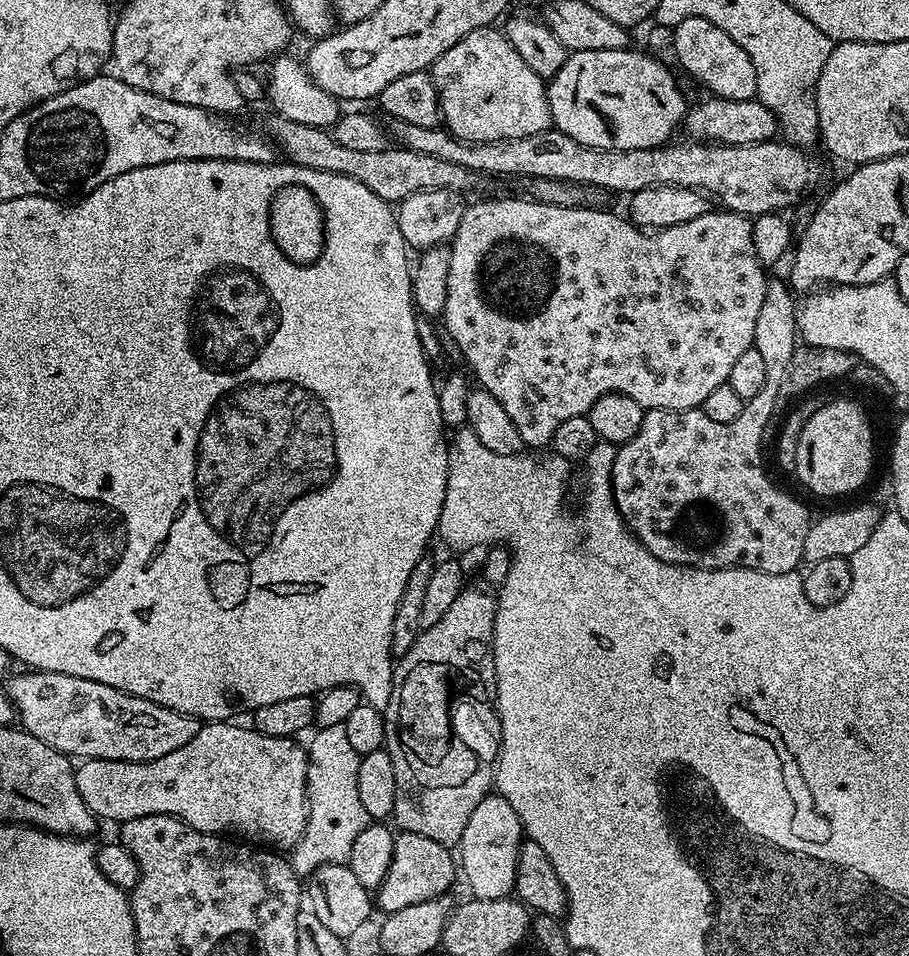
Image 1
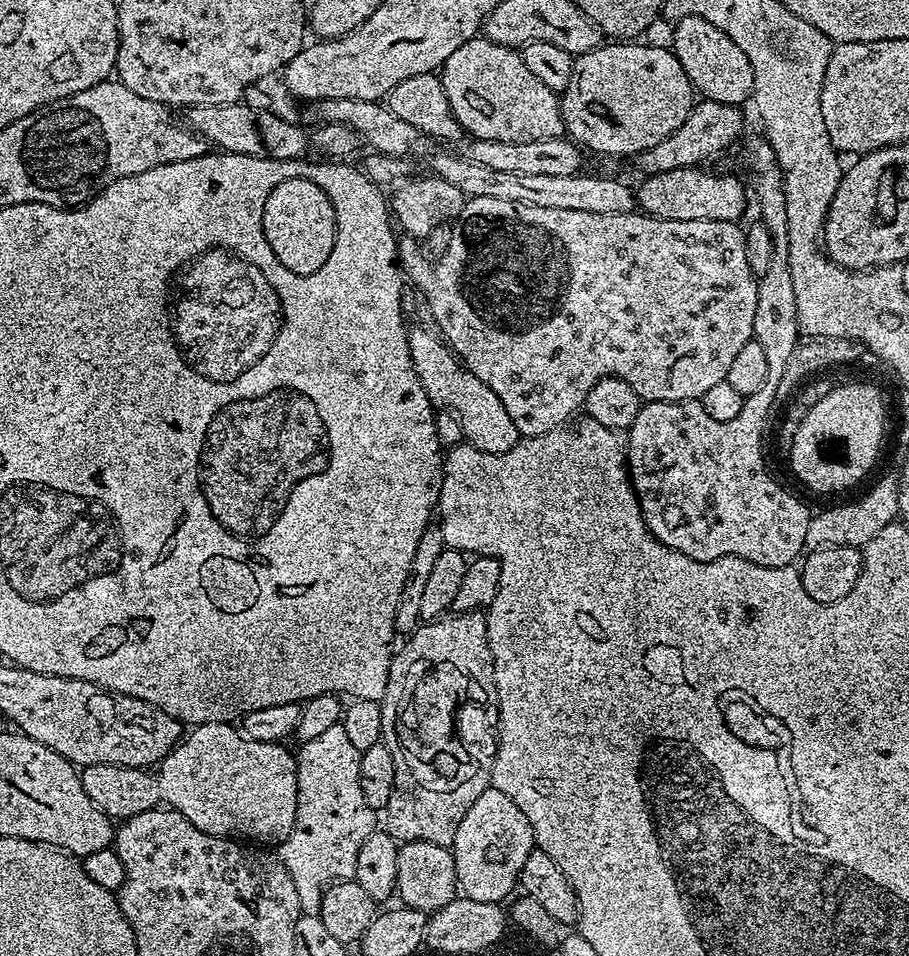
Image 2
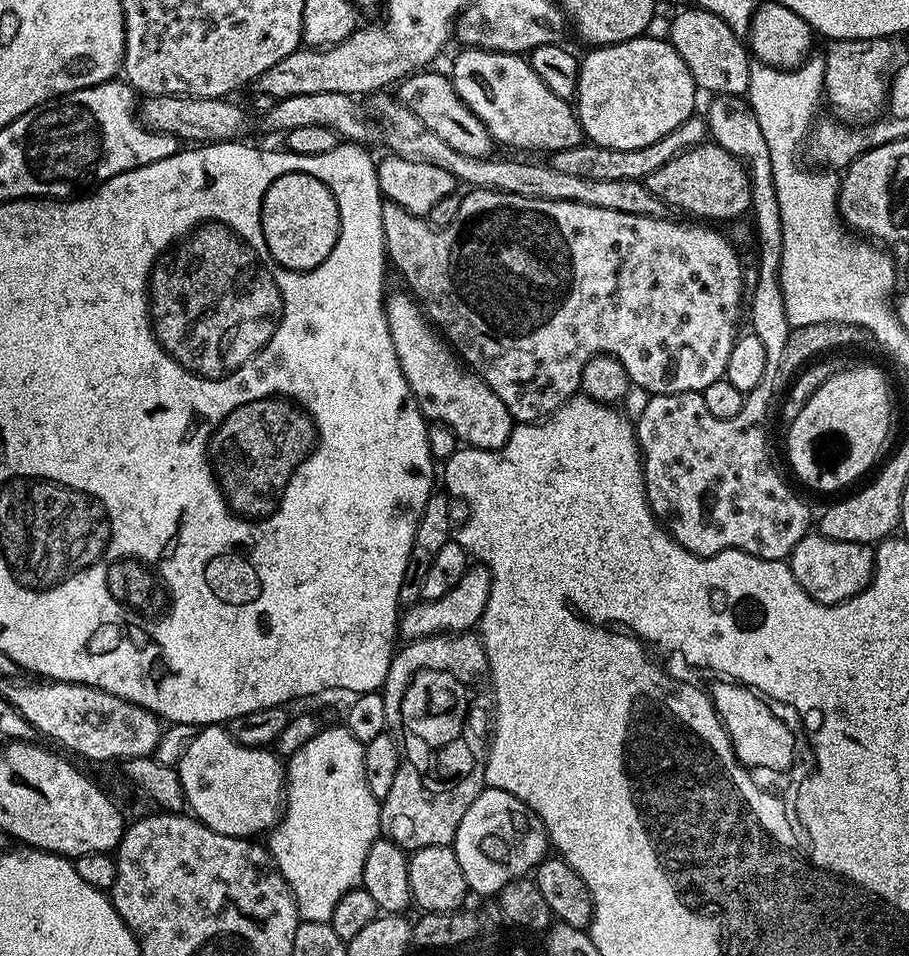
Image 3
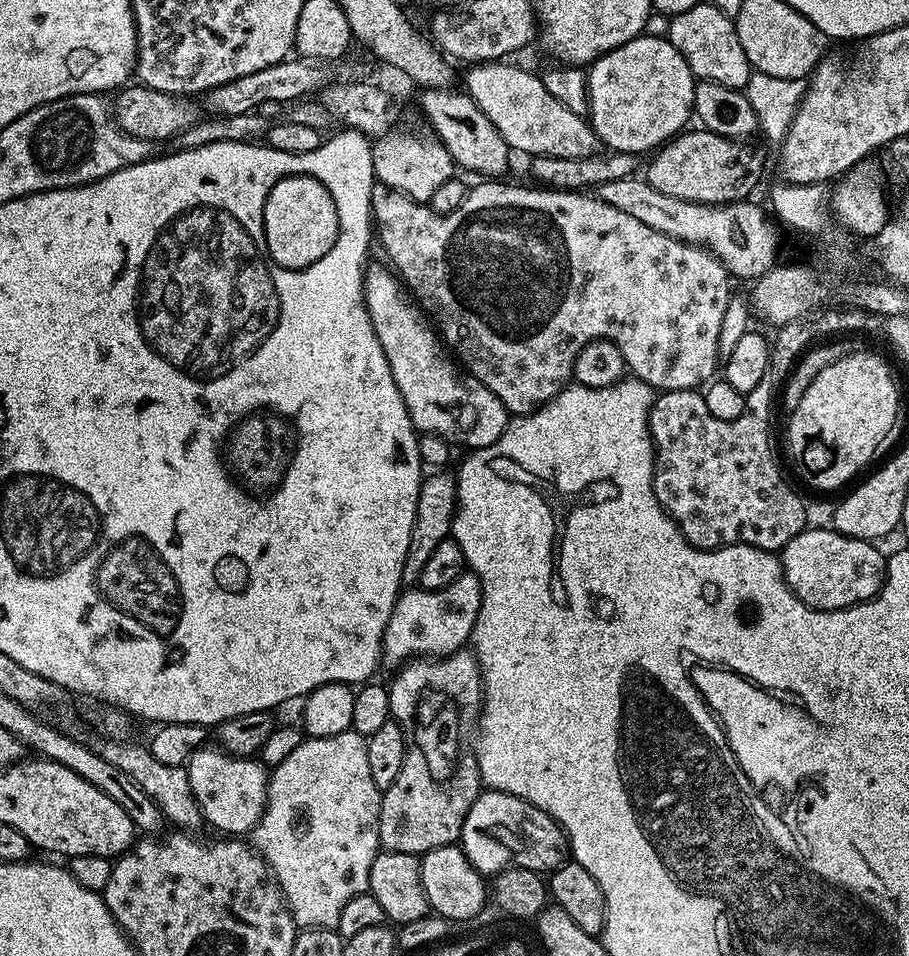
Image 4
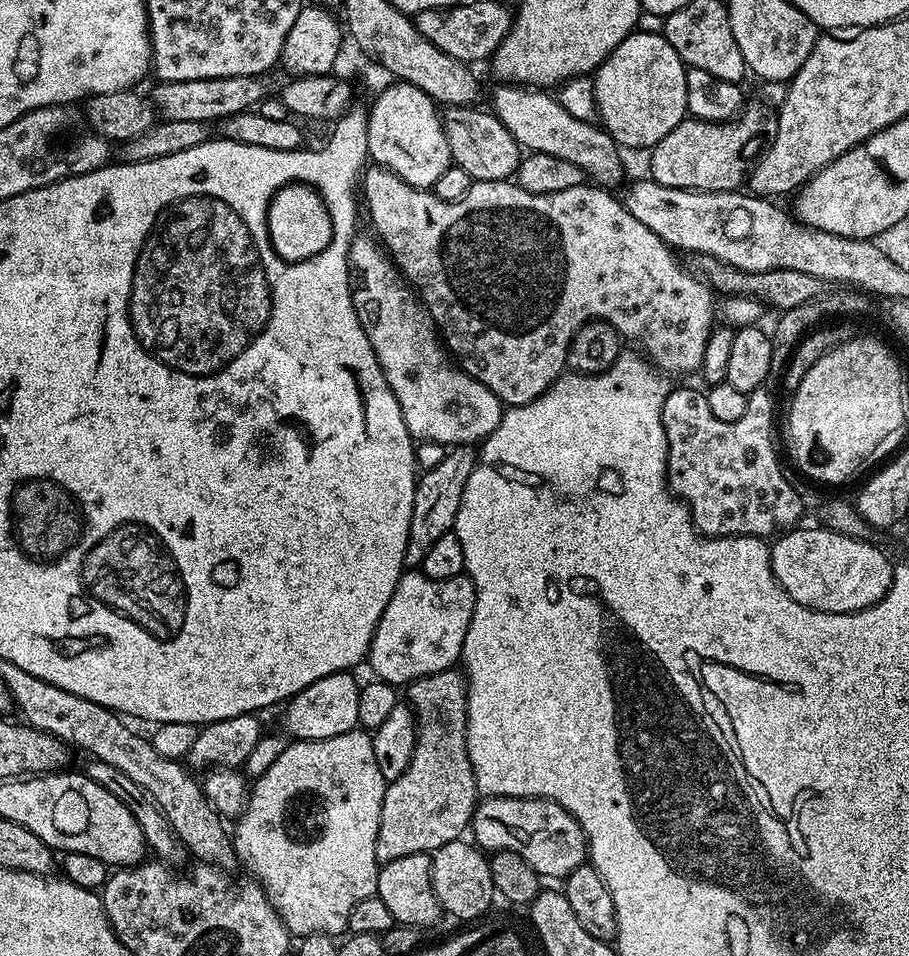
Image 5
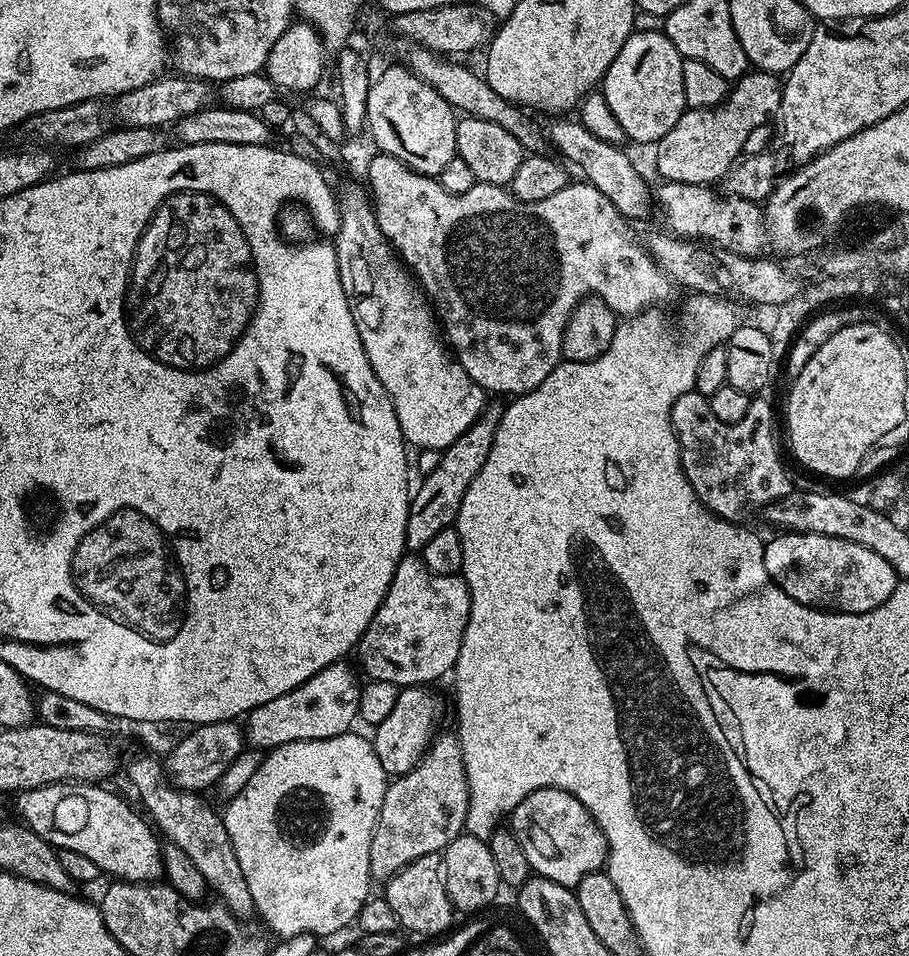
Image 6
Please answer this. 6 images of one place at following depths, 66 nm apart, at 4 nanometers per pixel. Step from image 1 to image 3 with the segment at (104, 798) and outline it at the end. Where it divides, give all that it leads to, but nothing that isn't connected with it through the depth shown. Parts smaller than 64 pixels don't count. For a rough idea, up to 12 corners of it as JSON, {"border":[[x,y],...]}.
{"border":[[204,726],[178,763],[184,802],[210,830],[256,838],[284,811],[268,748]]}

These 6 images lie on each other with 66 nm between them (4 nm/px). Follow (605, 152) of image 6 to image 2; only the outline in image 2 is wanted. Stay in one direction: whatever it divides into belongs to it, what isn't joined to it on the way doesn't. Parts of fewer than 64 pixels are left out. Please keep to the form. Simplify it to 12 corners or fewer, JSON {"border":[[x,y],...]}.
{"border":[[466,39],[438,75],[478,140],[564,132],[519,51]]}

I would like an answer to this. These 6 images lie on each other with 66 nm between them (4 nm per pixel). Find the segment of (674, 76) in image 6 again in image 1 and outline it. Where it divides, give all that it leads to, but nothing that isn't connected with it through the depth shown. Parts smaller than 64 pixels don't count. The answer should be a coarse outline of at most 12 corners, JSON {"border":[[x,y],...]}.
{"border":[[647,51],[571,53],[552,128],[602,150],[669,143],[684,92]]}

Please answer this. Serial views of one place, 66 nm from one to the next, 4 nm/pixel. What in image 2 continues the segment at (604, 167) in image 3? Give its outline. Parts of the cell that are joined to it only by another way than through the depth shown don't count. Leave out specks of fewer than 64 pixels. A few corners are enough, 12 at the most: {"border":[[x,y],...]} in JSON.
{"border":[[703,98],[634,163],[645,177],[703,165],[744,132],[734,104]]}

